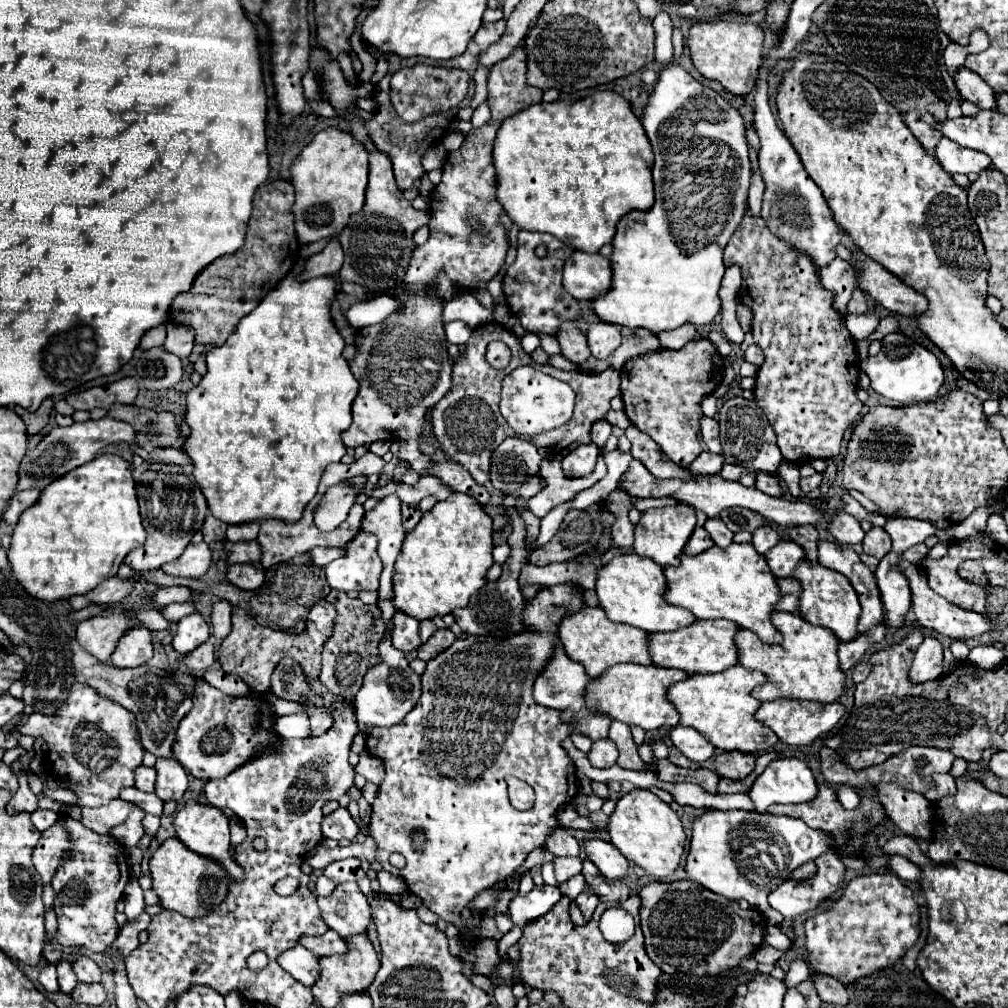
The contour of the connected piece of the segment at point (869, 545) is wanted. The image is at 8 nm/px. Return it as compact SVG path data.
M879 526L871 528L871 530L865 534L865 538L863 538L861 544L863 544L863 552L869 554L869 556L875 556L877 560L881 560L885 554L891 552L889 534L887 534L883 528L879 528Z

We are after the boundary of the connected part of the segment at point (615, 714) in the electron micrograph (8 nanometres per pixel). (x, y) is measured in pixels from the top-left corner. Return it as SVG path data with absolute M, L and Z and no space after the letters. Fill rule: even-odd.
M617 664L607 668L595 680L589 680L585 688L585 704L589 712L601 712L611 720L625 722L629 726L641 726L645 730L657 730L661 726L677 726L677 710L665 700L665 692L671 684L685 680L687 674L681 670L667 670L657 666L637 666L637 664Z

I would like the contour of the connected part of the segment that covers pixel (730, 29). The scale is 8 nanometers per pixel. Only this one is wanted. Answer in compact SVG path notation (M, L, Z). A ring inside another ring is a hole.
M709 20L697 22L689 30L687 46L693 66L703 78L717 80L733 96L747 96L757 82L759 68L763 64L763 28L751 22L727 22Z

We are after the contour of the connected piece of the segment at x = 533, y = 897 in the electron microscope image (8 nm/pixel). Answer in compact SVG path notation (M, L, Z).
M535 886L529 894L517 894L515 900L509 904L509 916L513 924L519 928L535 922L537 918L545 916L557 902L561 900L561 892L555 886Z

